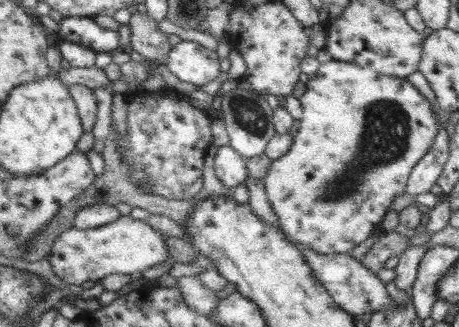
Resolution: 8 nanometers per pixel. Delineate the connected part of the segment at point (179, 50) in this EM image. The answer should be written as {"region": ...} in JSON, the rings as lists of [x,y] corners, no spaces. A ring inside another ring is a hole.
{"region":[[[186,40],[170,49],[166,66],[182,82],[196,86],[204,86],[221,72],[217,50]]]}

